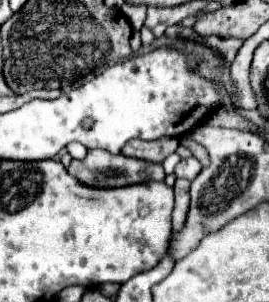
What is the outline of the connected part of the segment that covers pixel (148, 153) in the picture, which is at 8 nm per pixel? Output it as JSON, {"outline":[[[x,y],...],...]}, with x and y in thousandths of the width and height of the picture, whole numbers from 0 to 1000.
{"outline":[[[610,454],[587,467],[528,467],[528,460],[491,460],[454,487],[454,513],[468,520],[506,520],[565,540],[602,540],[632,507],[647,507],[662,487],[662,460]]]}

